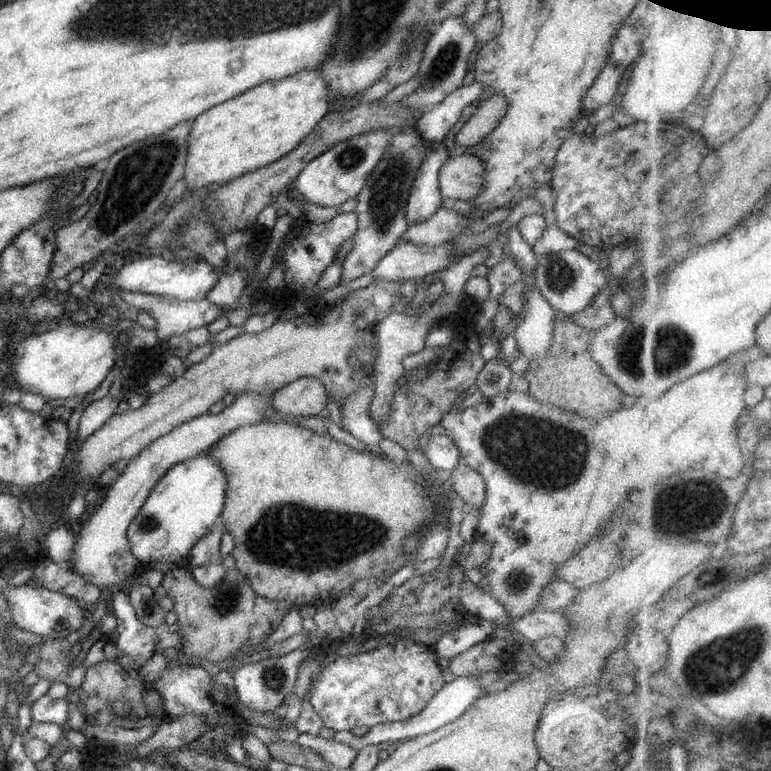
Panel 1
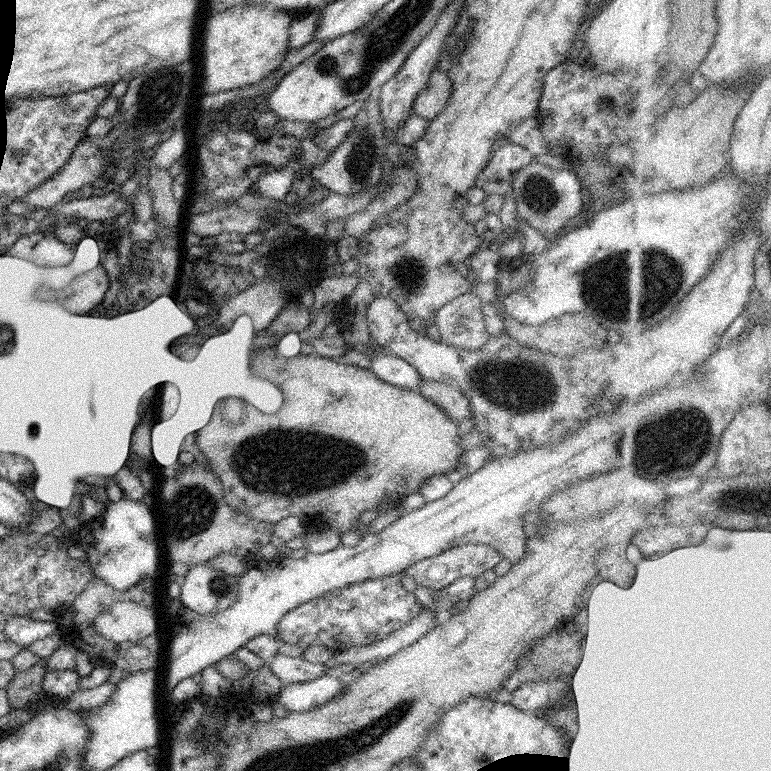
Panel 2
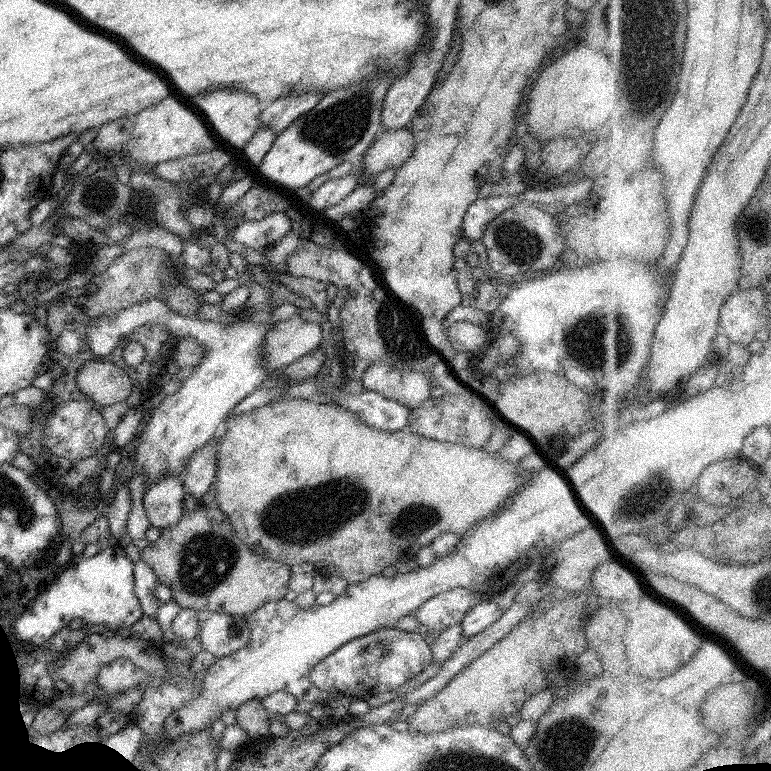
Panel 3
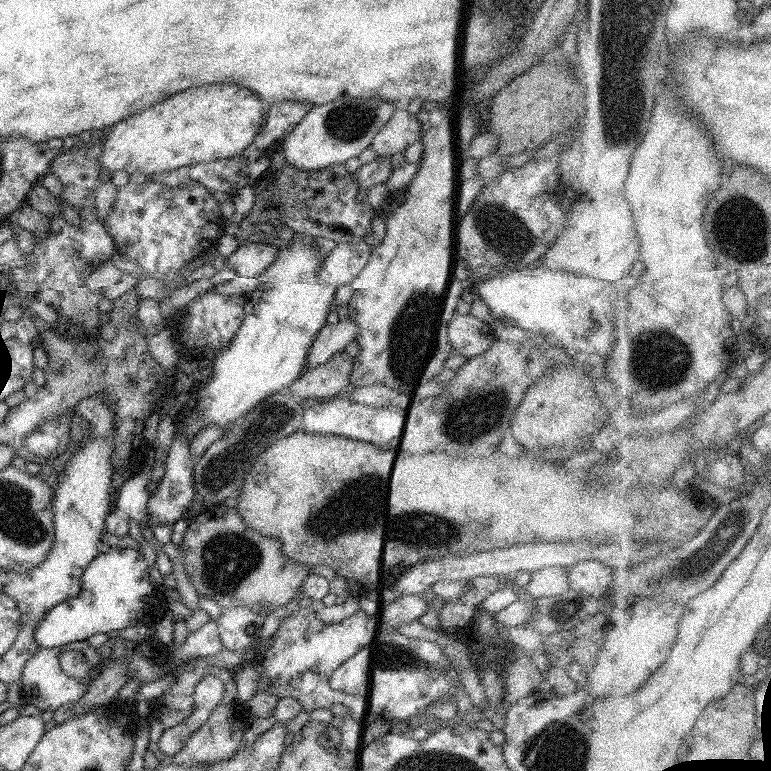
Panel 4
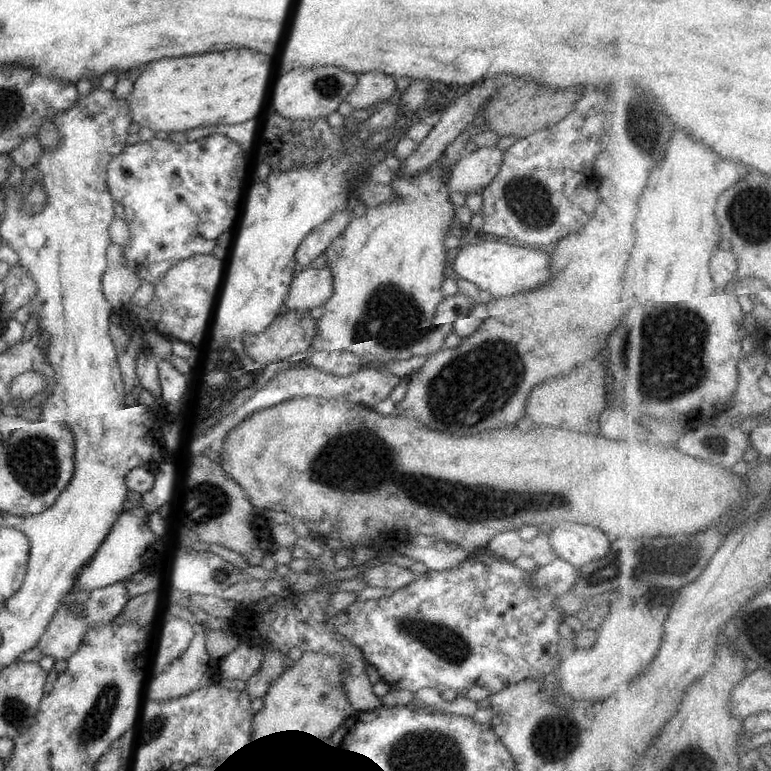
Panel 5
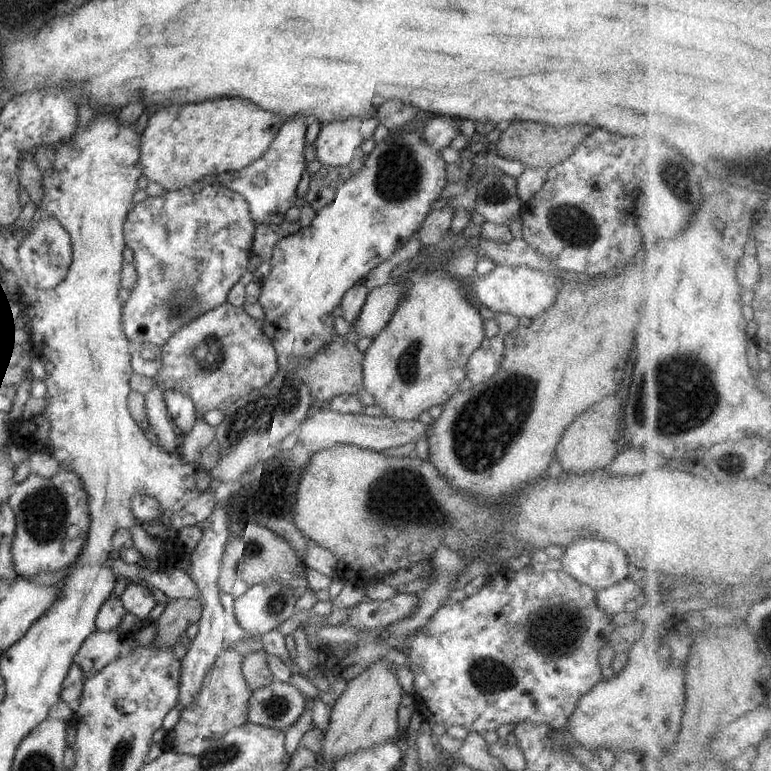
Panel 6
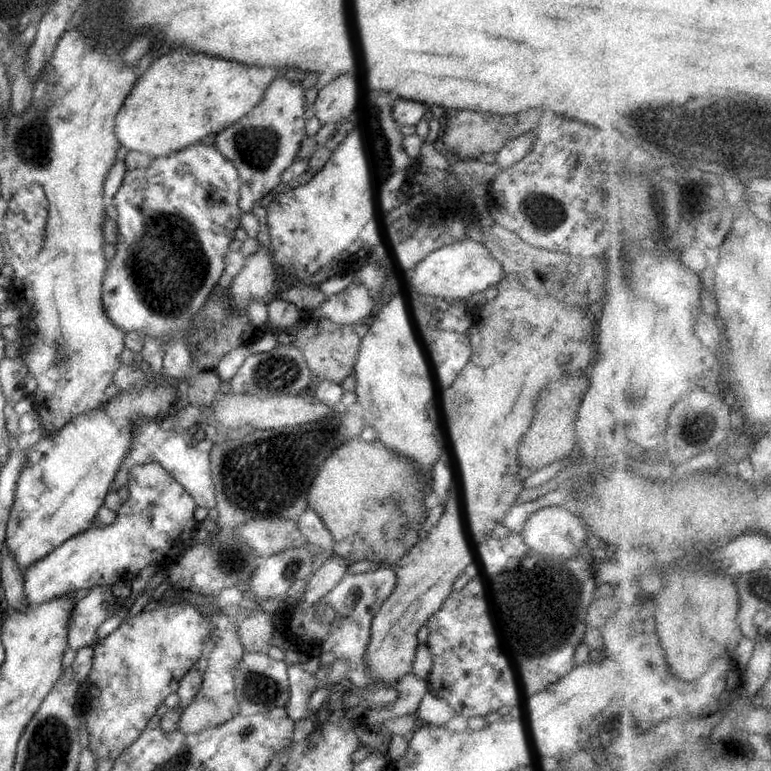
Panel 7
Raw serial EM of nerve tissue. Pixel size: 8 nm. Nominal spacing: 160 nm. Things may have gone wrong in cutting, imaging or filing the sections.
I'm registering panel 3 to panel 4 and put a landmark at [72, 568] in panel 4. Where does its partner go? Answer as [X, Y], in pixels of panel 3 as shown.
[56, 563]

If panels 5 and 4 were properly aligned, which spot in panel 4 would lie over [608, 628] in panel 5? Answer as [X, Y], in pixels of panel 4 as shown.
[604, 655]

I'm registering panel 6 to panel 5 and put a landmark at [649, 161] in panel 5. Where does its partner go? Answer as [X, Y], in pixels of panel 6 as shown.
[679, 178]

